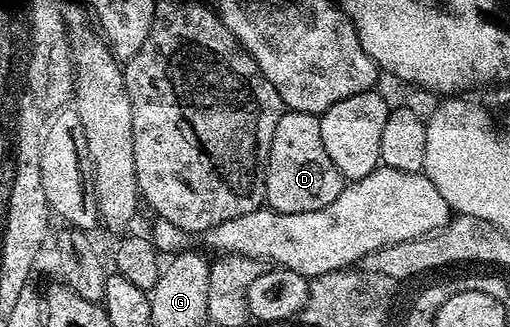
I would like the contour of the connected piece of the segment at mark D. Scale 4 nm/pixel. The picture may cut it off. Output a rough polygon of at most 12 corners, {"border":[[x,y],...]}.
{"border":[[284,111],[266,204],[320,211],[341,195],[319,117]]}

